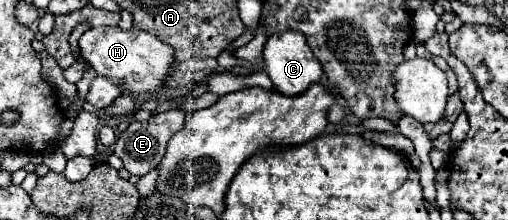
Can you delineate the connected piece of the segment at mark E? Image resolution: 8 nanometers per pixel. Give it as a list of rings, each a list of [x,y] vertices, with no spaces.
[[[169,110],[163,114],[151,116],[147,122],[131,122],[129,128],[125,132],[121,132],[119,140],[115,142],[113,154],[117,158],[121,158],[123,168],[127,168],[133,176],[145,176],[149,170],[153,170],[161,162],[169,138],[177,130],[181,130],[183,124],[185,124],[185,114],[181,110]]]

